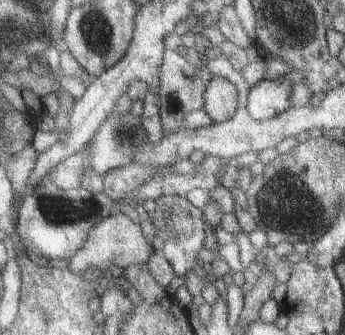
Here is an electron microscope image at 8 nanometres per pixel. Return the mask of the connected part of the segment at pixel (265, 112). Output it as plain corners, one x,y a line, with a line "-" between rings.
263,79
248,94
247,113
258,121
269,120
292,106
293,91
293,82
285,79

